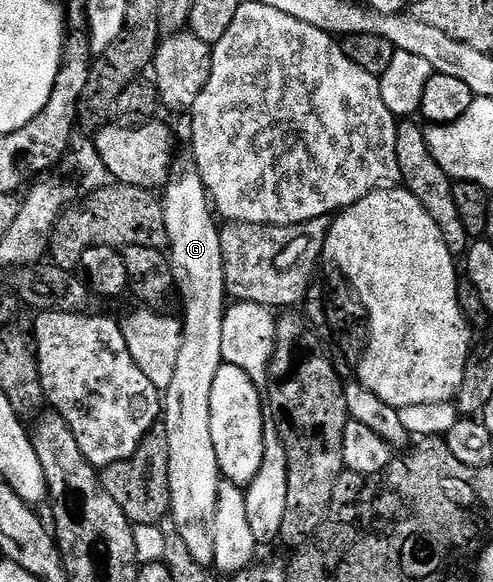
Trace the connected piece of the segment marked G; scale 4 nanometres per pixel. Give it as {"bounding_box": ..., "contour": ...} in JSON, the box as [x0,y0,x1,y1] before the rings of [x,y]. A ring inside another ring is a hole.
{"bounding_box":[162,154,227,559],"contour":[[[192,154],[178,156],[170,166],[170,178],[163,187],[162,202],[164,209],[165,227],[169,239],[169,258],[174,276],[183,276],[183,289],[189,299],[189,304],[182,310],[182,347],[178,365],[173,375],[171,385],[163,391],[163,424],[169,434],[169,475],[171,519],[177,524],[176,532],[183,543],[187,543],[187,551],[193,558],[209,559],[213,555],[212,527],[215,523],[217,493],[223,482],[221,469],[215,459],[215,447],[211,443],[209,430],[209,397],[211,383],[217,374],[218,367],[223,363],[222,351],[222,321],[227,307],[225,291],[227,285],[222,280],[223,257],[221,236],[211,215],[211,201],[198,173],[198,164]]]}

